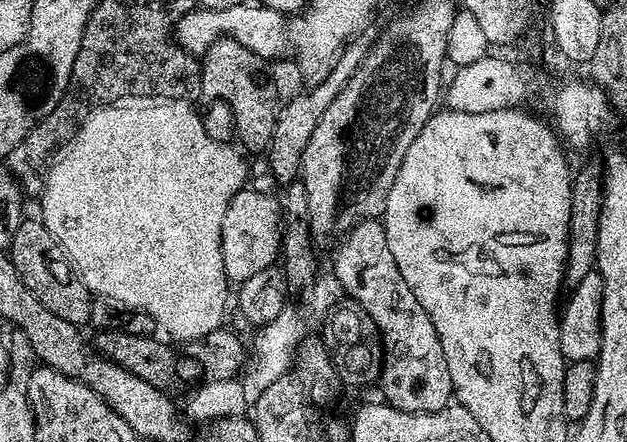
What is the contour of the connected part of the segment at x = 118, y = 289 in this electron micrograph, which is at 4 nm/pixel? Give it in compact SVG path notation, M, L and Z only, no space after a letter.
M115 96L109 102L102 102L95 112L87 111L74 137L62 145L53 157L52 163L44 173L44 183L40 193L42 213L40 219L55 240L68 253L73 271L82 285L98 298L105 298L124 308L135 308L152 314L155 325L166 332L171 332L181 342L199 340L212 330L223 327L226 316L226 288L228 281L222 257L222 227L224 216L234 195L247 187L246 160L230 144L221 144L210 137L208 129L202 125L200 117L194 113L191 101L173 96Z

